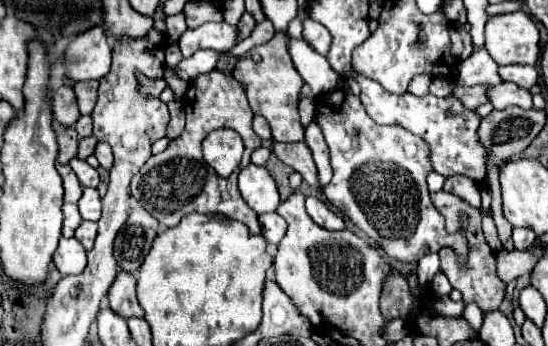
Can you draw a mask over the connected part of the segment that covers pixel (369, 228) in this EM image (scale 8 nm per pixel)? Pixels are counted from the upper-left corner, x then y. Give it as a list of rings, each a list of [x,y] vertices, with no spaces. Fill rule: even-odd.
[[[340,90],[316,98],[316,106],[318,106],[316,122],[324,132],[334,170],[332,182],[324,186],[324,196],[328,198],[328,202],[338,212],[348,216],[370,240],[382,246],[382,250],[398,262],[418,262],[422,256],[438,252],[442,246],[448,246],[450,238],[448,232],[444,230],[444,218],[432,206],[432,200],[428,196],[426,176],[432,170],[432,164],[428,158],[426,142],[400,126],[374,124],[374,120],[364,112],[360,98]]]

